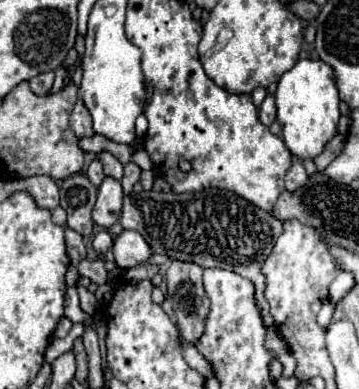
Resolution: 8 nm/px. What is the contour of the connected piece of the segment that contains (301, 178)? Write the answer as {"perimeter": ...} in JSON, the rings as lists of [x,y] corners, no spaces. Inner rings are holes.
{"perimeter":[[[294,159],[294,163],[292,163],[292,167],[288,169],[284,181],[286,181],[286,189],[288,189],[288,191],[296,191],[296,189],[300,189],[300,187],[308,181],[308,175],[306,175],[306,171],[304,171],[304,165],[302,165],[298,159]]]}

